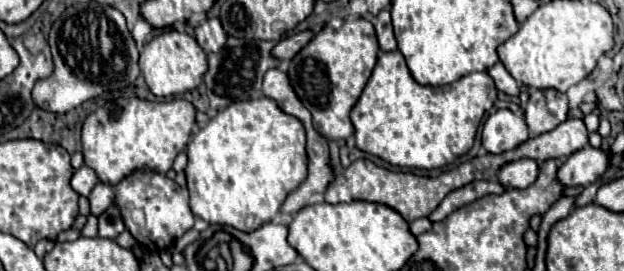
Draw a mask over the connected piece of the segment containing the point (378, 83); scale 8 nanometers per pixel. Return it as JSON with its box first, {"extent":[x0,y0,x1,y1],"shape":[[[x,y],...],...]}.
{"extent":[351,50,497,168],"shape":[[[399,50],[379,52],[375,70],[351,110],[357,148],[399,168],[441,168],[469,152],[477,126],[497,100],[487,72],[471,72],[447,86],[421,86],[411,78]]]}

